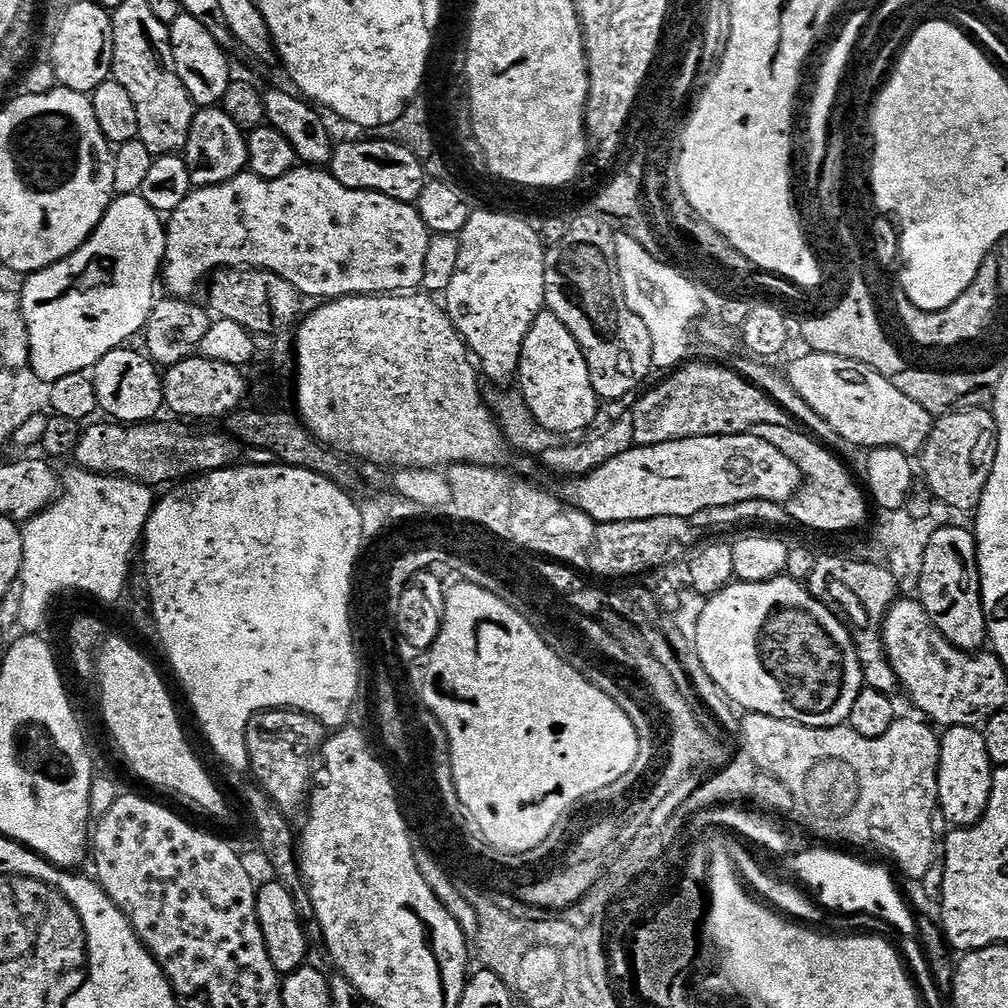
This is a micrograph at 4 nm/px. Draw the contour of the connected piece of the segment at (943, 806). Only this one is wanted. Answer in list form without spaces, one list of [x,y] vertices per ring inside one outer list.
[[[975,727],[949,728],[940,741],[939,811],[956,828],[969,828],[984,817],[992,794],[994,765],[987,753],[984,732]]]

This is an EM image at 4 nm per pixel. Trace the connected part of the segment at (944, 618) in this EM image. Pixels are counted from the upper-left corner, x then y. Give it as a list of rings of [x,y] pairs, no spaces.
[[[964,527],[939,528],[932,536],[930,546],[926,546],[926,559],[922,562],[918,599],[933,620],[933,626],[954,647],[979,653],[989,643],[983,586],[980,584],[980,545],[975,531]]]

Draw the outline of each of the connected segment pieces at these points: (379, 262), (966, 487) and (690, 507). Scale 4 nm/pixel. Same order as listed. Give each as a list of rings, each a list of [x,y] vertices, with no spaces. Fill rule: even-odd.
[[[297,166],[291,172],[285,174],[282,178],[267,180],[261,176],[255,176],[251,170],[241,172],[239,176],[221,185],[212,185],[209,188],[197,188],[167,217],[166,231],[166,254],[162,265],[162,276],[166,281],[168,279],[167,290],[173,297],[191,297],[192,291],[200,284],[200,279],[211,277],[217,270],[226,268],[262,268],[265,272],[278,274],[282,279],[291,282],[298,289],[301,295],[317,300],[337,300],[344,296],[362,296],[362,295],[385,295],[397,292],[412,292],[419,289],[423,282],[425,272],[426,254],[428,253],[429,242],[432,233],[421,217],[419,209],[413,204],[403,203],[398,199],[390,198],[386,194],[377,192],[367,192],[366,190],[354,190],[342,186],[332,177],[331,171],[321,170],[316,166]]]
[[[988,408],[952,412],[949,416],[939,417],[932,425],[932,433],[922,453],[929,490],[939,503],[962,514],[975,513],[990,482],[997,454],[998,426]]]
[[[745,434],[695,436],[633,446],[588,475],[569,479],[567,483],[563,499],[601,525],[659,516],[694,518],[702,510],[751,500],[787,505],[800,491],[802,477],[798,466],[782,450],[754,434]]]

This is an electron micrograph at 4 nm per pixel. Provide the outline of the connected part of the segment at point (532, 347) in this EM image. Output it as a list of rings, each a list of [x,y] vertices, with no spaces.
[[[547,310],[530,328],[524,343],[524,357],[520,359],[518,390],[530,406],[534,418],[546,431],[568,436],[571,432],[584,432],[596,420],[602,401],[590,380],[590,370],[584,352],[574,334],[562,326],[554,313]]]

